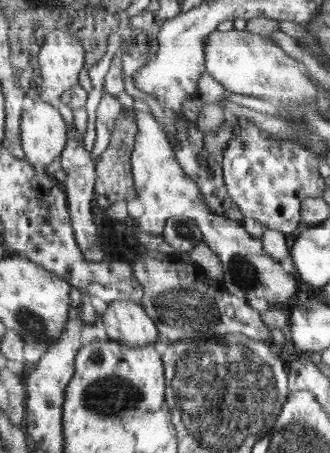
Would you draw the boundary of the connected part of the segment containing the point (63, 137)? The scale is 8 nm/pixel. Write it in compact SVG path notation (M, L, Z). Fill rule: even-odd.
M30 98L21 116L21 142L25 158L45 168L61 157L69 140L67 124L57 108Z

